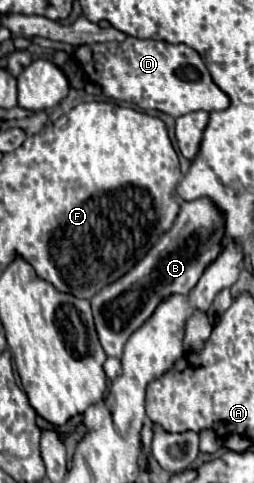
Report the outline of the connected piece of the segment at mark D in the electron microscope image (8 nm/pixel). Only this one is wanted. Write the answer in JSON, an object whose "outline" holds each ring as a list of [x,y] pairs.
{"outline":[[[125,38],[125,42],[83,44],[73,52],[87,78],[101,86],[103,94],[111,100],[137,104],[143,110],[159,110],[173,118],[195,110],[225,110],[229,98],[221,92],[199,54],[185,44],[167,44],[157,40]]]}

